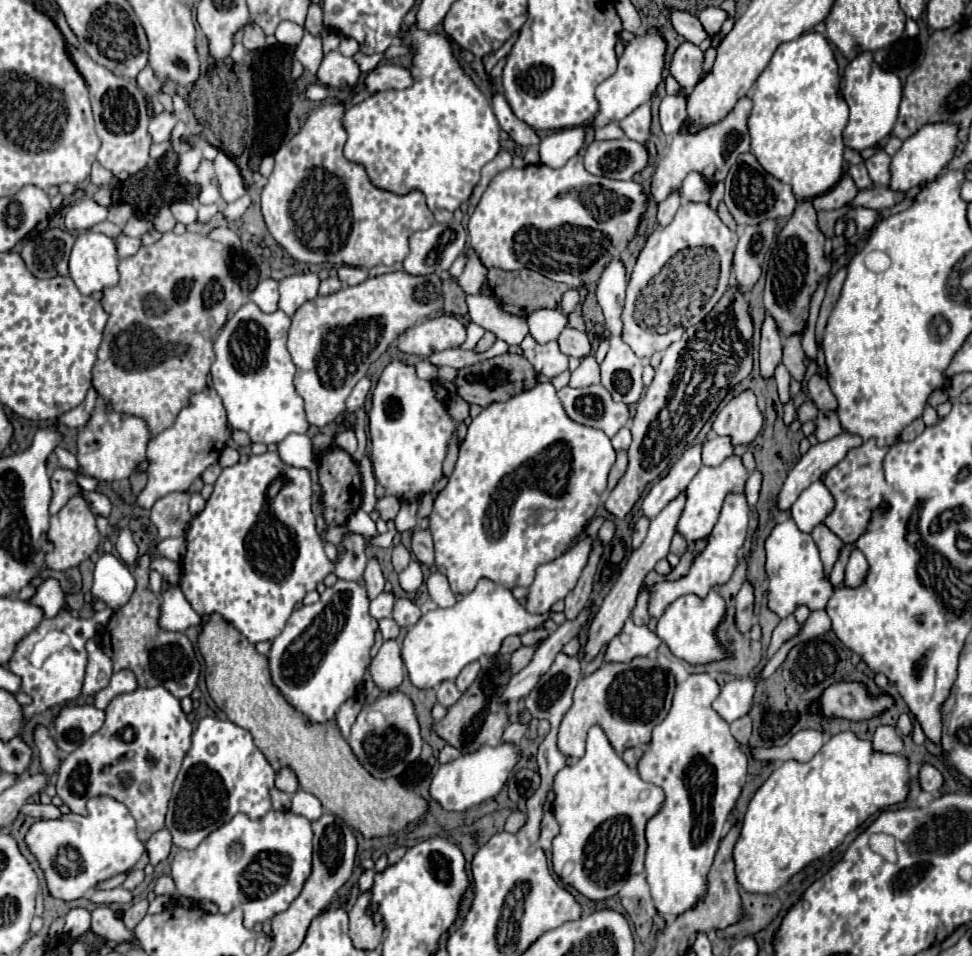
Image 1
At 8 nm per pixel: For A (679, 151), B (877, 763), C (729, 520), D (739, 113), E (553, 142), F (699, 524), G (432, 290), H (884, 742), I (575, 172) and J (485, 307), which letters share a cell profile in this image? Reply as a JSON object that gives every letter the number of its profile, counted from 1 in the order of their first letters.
{"A":1,"B":2,"C":3,"D":1,"E":4,"F":5,"G":6,"H":7,"I":8,"J":9}

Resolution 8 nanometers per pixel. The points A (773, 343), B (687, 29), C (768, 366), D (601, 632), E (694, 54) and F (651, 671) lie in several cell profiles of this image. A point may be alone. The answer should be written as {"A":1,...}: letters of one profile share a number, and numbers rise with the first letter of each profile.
{"A":1,"B":2,"C":1,"D":3,"E":4,"F":5}

